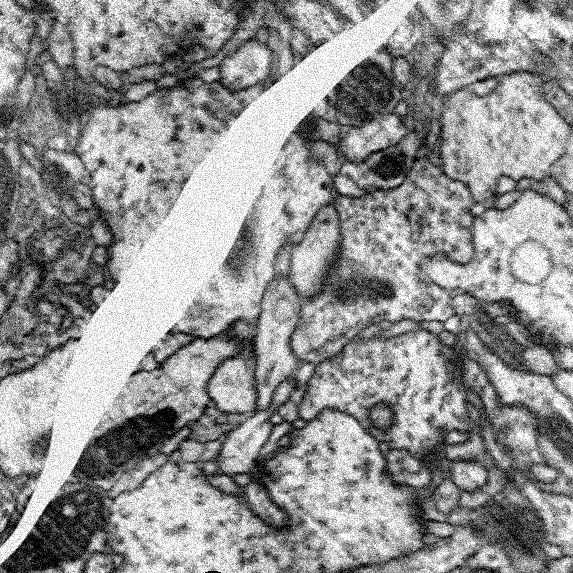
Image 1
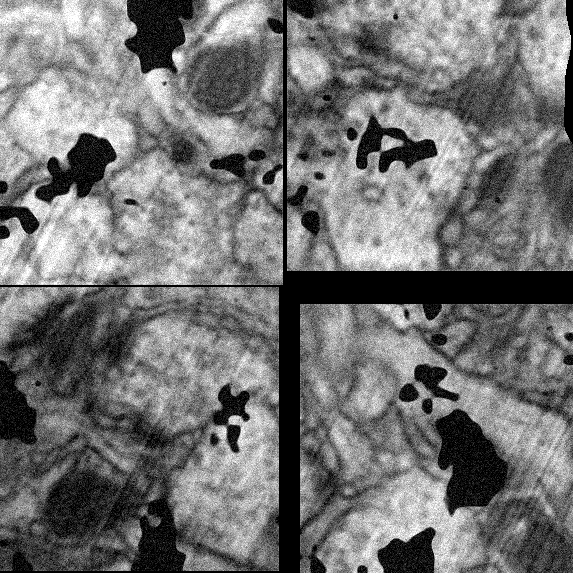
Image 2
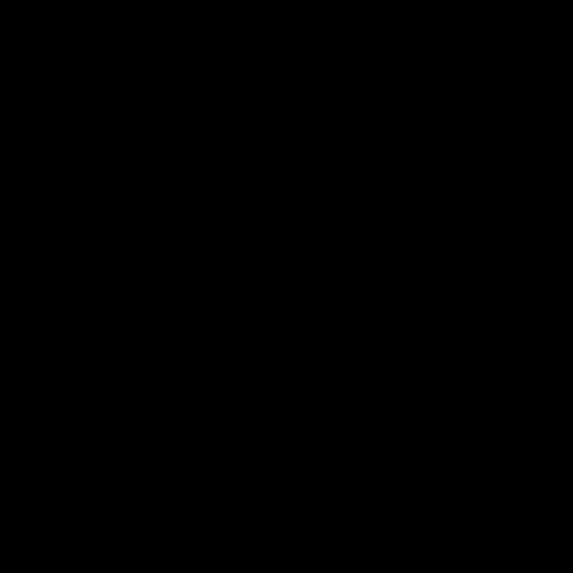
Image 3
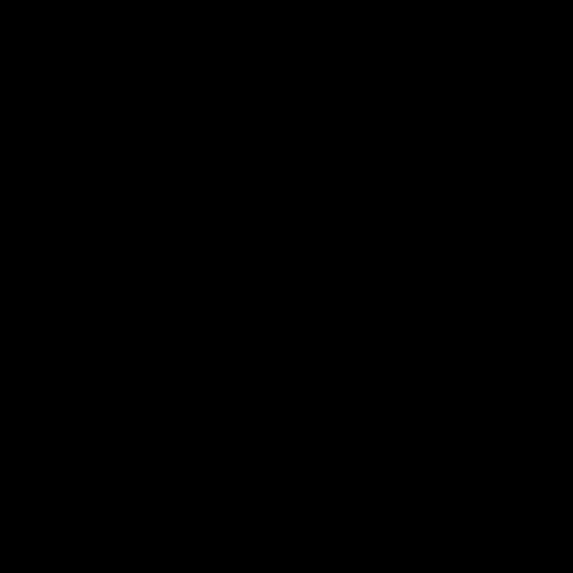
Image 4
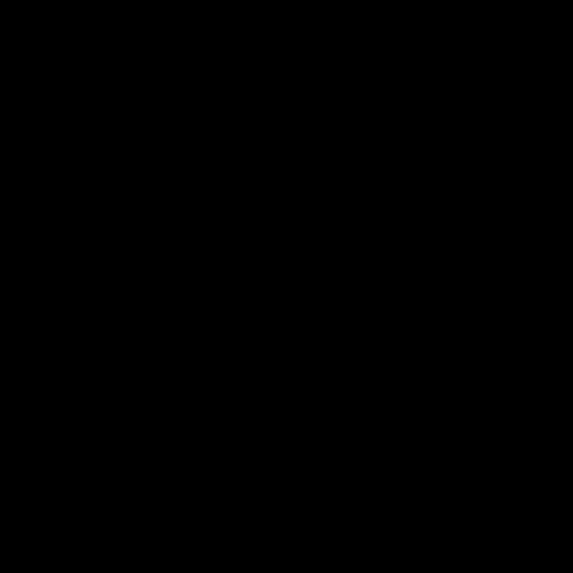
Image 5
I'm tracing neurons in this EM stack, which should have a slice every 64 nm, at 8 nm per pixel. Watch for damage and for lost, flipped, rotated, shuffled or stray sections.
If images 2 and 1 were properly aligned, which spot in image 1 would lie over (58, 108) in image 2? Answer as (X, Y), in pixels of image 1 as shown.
(514, 113)

